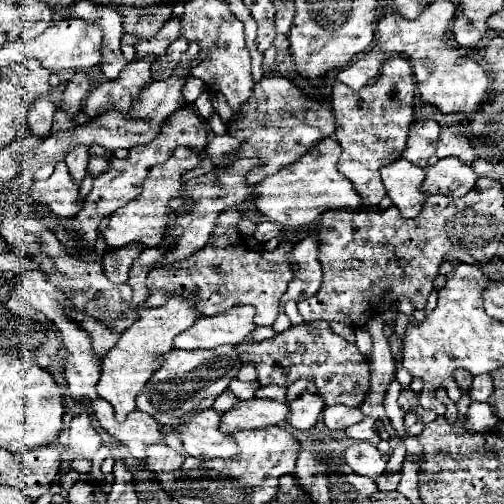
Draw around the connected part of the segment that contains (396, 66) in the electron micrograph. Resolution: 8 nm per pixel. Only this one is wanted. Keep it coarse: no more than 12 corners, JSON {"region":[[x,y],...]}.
{"region":[[385,60],[377,82],[333,84],[337,168],[365,198],[401,158],[415,120],[413,68]]}

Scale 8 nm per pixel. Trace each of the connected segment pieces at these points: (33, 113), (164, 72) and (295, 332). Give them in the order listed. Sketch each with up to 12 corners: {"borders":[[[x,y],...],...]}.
{"borders":[[[47,98],[29,108],[31,134],[51,134],[57,106]],[[189,40],[173,42],[163,58],[151,64],[153,80],[165,80],[179,64]],[[329,322],[241,344],[261,386],[317,386],[327,406],[361,406],[369,360]]]}

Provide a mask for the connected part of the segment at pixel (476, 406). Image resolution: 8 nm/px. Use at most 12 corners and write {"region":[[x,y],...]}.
{"region":[[471,402],[467,430],[485,432],[499,428],[503,420],[485,402]]}

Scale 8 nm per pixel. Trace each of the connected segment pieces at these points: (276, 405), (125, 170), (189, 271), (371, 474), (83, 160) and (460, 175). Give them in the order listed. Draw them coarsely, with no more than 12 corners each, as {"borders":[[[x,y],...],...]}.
{"borders":[[[247,400],[227,410],[223,432],[281,426],[291,414],[275,400]],[[191,106],[127,158],[93,178],[75,230],[93,248],[99,218],[137,198],[149,170],[179,146],[203,152],[205,122]],[[237,210],[191,258],[151,268],[145,306],[197,296],[203,316],[251,304],[273,326],[295,244],[253,252]],[[363,442],[345,450],[347,466],[371,480],[385,472],[387,460]],[[73,146],[67,152],[71,176],[77,182],[85,178],[89,146]],[[459,158],[427,168],[427,194],[465,196],[477,182]]]}

